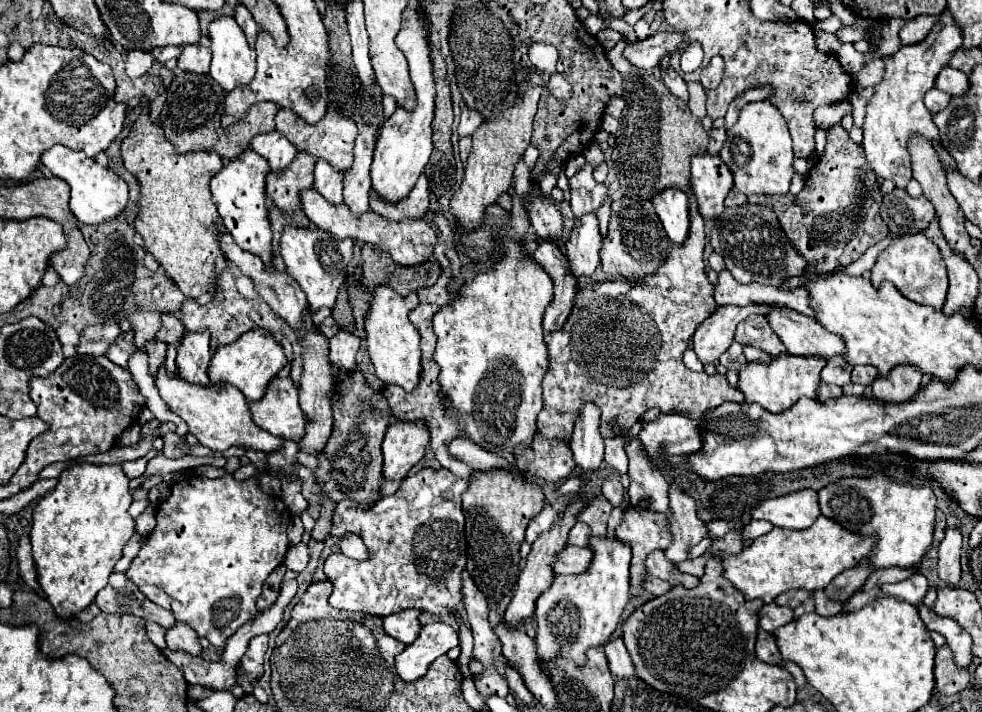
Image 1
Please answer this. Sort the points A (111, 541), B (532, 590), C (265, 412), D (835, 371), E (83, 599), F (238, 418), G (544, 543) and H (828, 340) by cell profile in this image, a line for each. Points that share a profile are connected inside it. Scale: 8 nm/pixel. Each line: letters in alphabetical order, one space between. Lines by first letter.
A E
B G
C
D
F
H

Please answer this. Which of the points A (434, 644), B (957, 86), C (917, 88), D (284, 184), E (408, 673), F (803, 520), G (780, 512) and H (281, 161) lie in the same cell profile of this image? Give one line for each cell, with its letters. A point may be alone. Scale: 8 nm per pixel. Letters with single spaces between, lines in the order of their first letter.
A E
B
C
D
F G
H

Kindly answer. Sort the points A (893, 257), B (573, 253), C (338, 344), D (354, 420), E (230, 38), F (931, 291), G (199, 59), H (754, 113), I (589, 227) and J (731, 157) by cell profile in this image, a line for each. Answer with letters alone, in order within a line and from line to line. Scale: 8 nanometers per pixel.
A F
B I
C
D
E
G
H J

